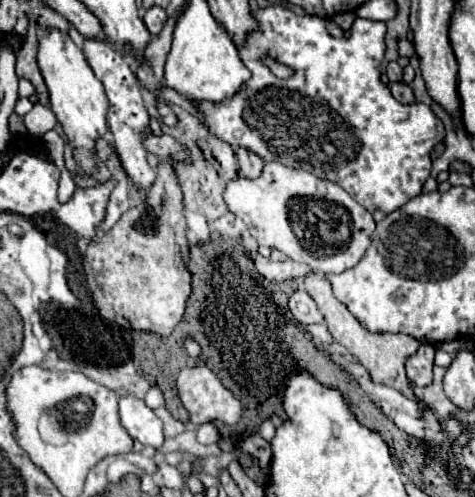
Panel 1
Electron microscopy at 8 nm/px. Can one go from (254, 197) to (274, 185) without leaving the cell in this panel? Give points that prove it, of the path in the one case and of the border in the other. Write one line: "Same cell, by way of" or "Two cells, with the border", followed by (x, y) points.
Same cell, by way of (267, 196)

